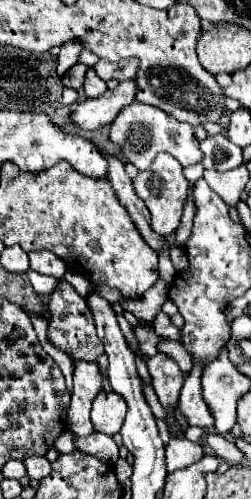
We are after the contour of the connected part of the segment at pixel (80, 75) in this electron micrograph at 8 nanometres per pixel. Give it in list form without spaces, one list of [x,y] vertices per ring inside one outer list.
[[[74,64],[61,78],[63,85],[65,87],[72,87],[74,90],[80,90],[82,88],[82,82],[84,82],[84,76],[86,76],[86,70],[88,70],[88,66]]]

